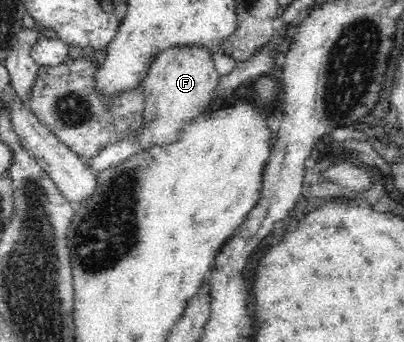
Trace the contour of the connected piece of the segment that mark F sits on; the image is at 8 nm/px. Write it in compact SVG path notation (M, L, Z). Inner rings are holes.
M176 44L154 56L144 79L146 105L142 115L136 149L174 141L182 127L195 115L210 110L215 85L221 76L216 69L215 53L202 44Z

